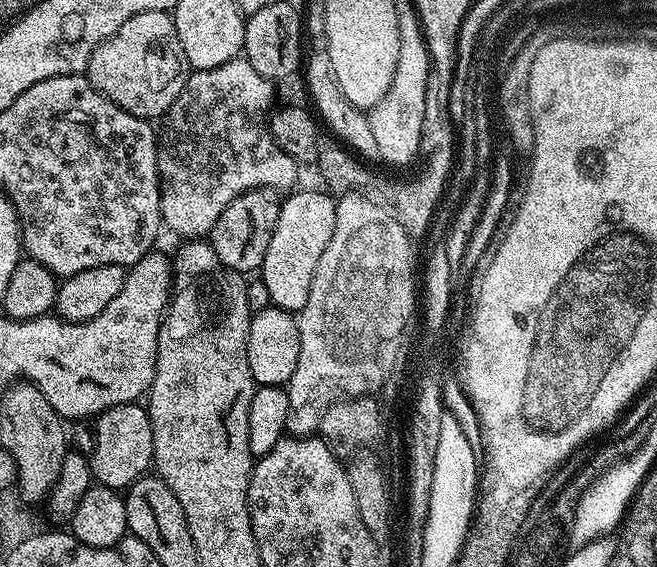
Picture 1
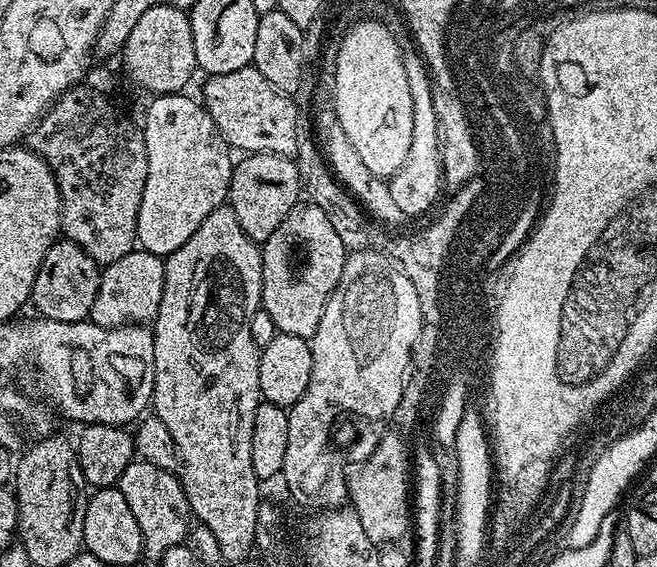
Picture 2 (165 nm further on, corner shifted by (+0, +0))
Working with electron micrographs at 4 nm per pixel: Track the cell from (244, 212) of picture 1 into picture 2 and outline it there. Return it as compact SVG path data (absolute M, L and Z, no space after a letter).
M254 152L240 159L235 161L232 169L227 203L234 210L234 218L238 218L238 226L246 230L251 240L263 242L282 226L282 218L286 218L301 199L300 170L291 156Z

